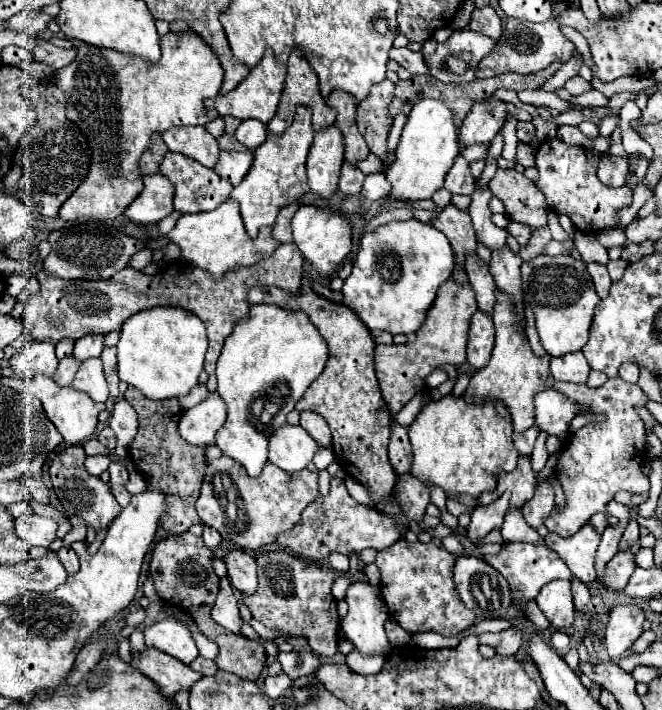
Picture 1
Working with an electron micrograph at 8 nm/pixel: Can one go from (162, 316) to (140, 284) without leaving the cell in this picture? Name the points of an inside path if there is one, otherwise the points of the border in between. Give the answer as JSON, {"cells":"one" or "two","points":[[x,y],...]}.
{"cells":"two","points":[[121,330],[124,323],[132,315],[136,315],[140,311],[161,306],[177,307],[188,310],[202,320],[202,323],[206,326],[208,347]]}

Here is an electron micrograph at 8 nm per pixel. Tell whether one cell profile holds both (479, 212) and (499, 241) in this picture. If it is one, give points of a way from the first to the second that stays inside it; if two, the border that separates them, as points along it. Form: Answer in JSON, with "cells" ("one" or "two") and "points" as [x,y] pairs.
{"cells":"one","points":[[487,225]]}

